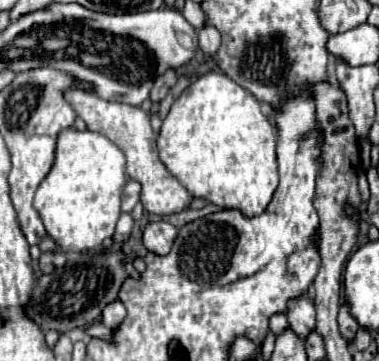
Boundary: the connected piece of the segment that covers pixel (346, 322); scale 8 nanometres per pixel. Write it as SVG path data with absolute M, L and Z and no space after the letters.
M343 303L341 307L339 307L339 331L341 331L341 335L347 339L347 341L351 341L353 337L355 337L355 331L359 329L359 323L355 321L355 317L351 315L351 311L349 311L349 303Z

